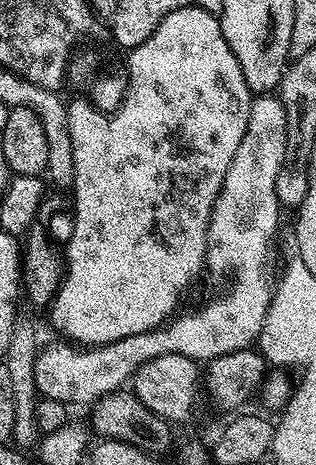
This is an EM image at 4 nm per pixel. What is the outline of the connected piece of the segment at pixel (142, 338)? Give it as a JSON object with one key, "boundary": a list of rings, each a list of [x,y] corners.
{"boundary":[[[273,93],[258,94],[251,105],[243,141],[239,141],[239,149],[235,149],[235,161],[231,161],[227,169],[227,177],[223,181],[221,192],[209,218],[207,259],[223,274],[229,275],[230,283],[225,295],[217,295],[214,299],[207,300],[202,307],[197,307],[186,315],[178,314],[151,331],[128,335],[114,343],[93,345],[88,349],[70,345],[65,341],[57,341],[61,343],[55,344],[54,347],[42,346],[37,353],[33,376],[38,392],[44,398],[54,399],[66,405],[74,405],[73,403],[92,405],[107,393],[124,388],[132,380],[135,372],[155,357],[182,355],[188,359],[208,361],[215,357],[223,357],[227,353],[252,348],[260,340],[263,321],[269,312],[269,303],[273,300],[275,290],[275,271],[273,275],[271,267],[273,242],[277,239],[277,211],[279,212],[279,204],[275,197],[275,177],[279,177],[286,145],[287,113],[280,98]]]}

